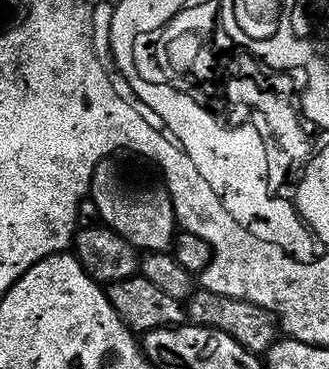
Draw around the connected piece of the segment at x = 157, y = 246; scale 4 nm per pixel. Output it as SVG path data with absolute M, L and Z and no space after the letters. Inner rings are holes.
M107 159L96 167L90 193L90 199L97 203L103 227L122 234L122 238L141 253L169 251L178 235L178 221L167 187L139 188L123 180L112 163L111 159Z

